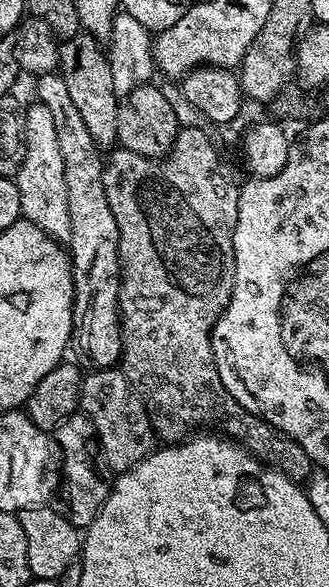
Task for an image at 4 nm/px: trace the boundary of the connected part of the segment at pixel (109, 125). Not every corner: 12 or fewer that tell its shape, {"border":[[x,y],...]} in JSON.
{"border":[[103,43],[58,47],[57,73],[92,140],[118,141],[120,97]]}

